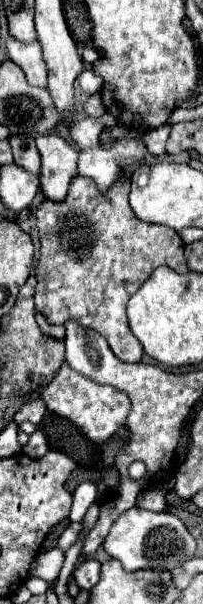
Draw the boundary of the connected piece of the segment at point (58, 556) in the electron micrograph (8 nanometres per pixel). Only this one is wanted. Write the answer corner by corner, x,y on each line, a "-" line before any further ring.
50,550
50,552
44,552
40,554
32,566
30,566
30,574
36,576
36,578
42,578
46,582
54,582
58,578
58,572
64,564
64,552
62,550

